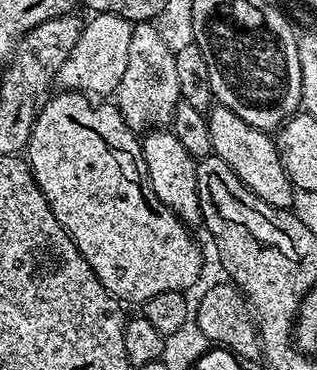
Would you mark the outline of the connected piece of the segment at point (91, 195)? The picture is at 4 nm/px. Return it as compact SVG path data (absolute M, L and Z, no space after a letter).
M66 90L64 92L57 92L57 95L55 94L38 109L37 118L33 121L33 131L29 137L29 145L27 147L29 171L39 184L39 188L45 193L51 212L55 212L55 220L59 220L59 224L63 224L63 228L71 236L73 243L79 248L83 260L87 260L87 264L91 264L95 276L99 276L103 288L107 288L107 292L111 292L113 297L122 303L134 302L134 304L140 304L146 302L151 296L159 296L159 292L175 292L176 290L189 292L189 289L196 284L197 277L201 274L201 250L197 247L196 240L189 235L192 234L190 227L182 222L180 216L170 206L150 197L147 193L149 182L135 180L135 178L149 178L147 174L127 174L127 188L117 188L117 174L121 174L119 168L117 168L117 150L135 150L135 143L139 141L138 135L129 128L117 106L112 101L94 100L90 95L82 94L75 90Z

